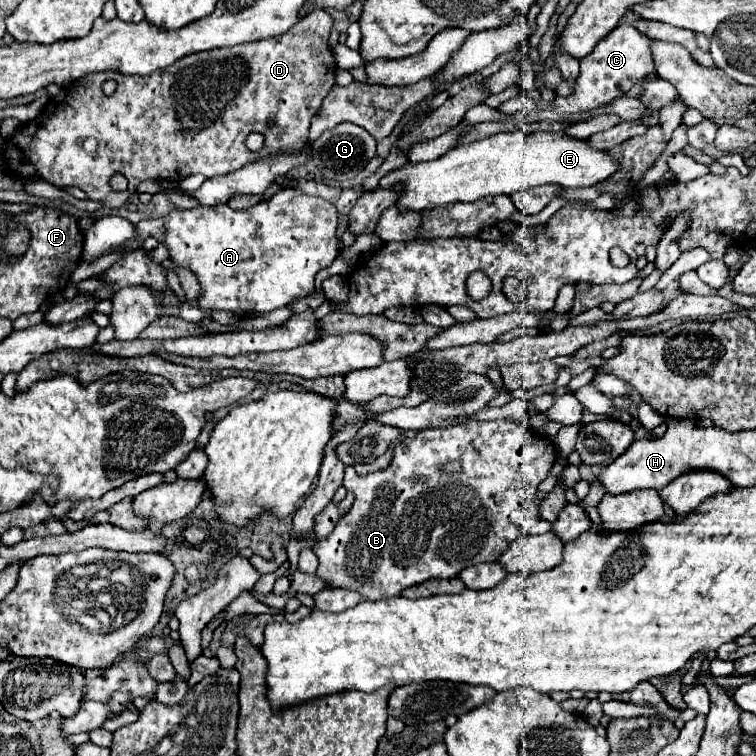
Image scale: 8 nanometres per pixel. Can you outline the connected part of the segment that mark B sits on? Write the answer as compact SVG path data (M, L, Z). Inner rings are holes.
M500 419L500 421L466 421L466 423L460 423L460 425L454 425L454 427L446 427L446 429L424 429L424 431L418 431L418 435L414 439L404 439L394 449L394 459L392 459L392 463L386 469L362 477L362 475L356 475L354 467L346 467L344 487L348 491L356 493L356 501L350 507L350 511L336 523L334 531L324 541L320 541L314 547L314 553L320 557L320 565L318 565L316 575L320 579L324 579L330 587L348 587L352 591L358 591L364 599L378 601L378 599L396 597L406 587L418 585L422 581L456 577L466 567L472 567L472 565L478 565L478 563L496 561L498 555L502 555L510 547L510 543L514 539L524 535L526 527L530 527L532 523L538 521L536 515L538 515L538 505L540 503L536 501L536 489L548 477L554 461L556 461L556 447L552 445L552 441L548 441L546 437L540 437L524 421L510 421L510 419ZM448 461L460 461L462 463L462 473L458 473L458 475L440 473L438 465L440 463L448 463Z

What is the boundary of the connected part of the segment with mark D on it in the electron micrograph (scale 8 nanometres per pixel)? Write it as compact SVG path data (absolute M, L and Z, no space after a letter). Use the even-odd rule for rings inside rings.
M316 9L284 35L188 55L178 59L172 67L154 71L146 77L120 75L112 71L86 75L84 79L62 87L60 95L50 99L40 117L20 125L10 141L4 139L4 171L20 179L44 179L60 189L78 187L86 191L88 199L100 201L108 209L118 209L134 193L136 185L146 179L180 183L192 173L216 177L276 151L298 151L308 141L310 119L316 115L320 103L336 83L336 61L328 47L330 29L332 17L326 11ZM108 79L118 83L112 95L102 93L102 85ZM270 117L276 121L272 129L266 123ZM250 133L264 135L264 147L260 151L250 151L246 147L246 137ZM114 173L128 179L126 191L114 191L110 187Z

